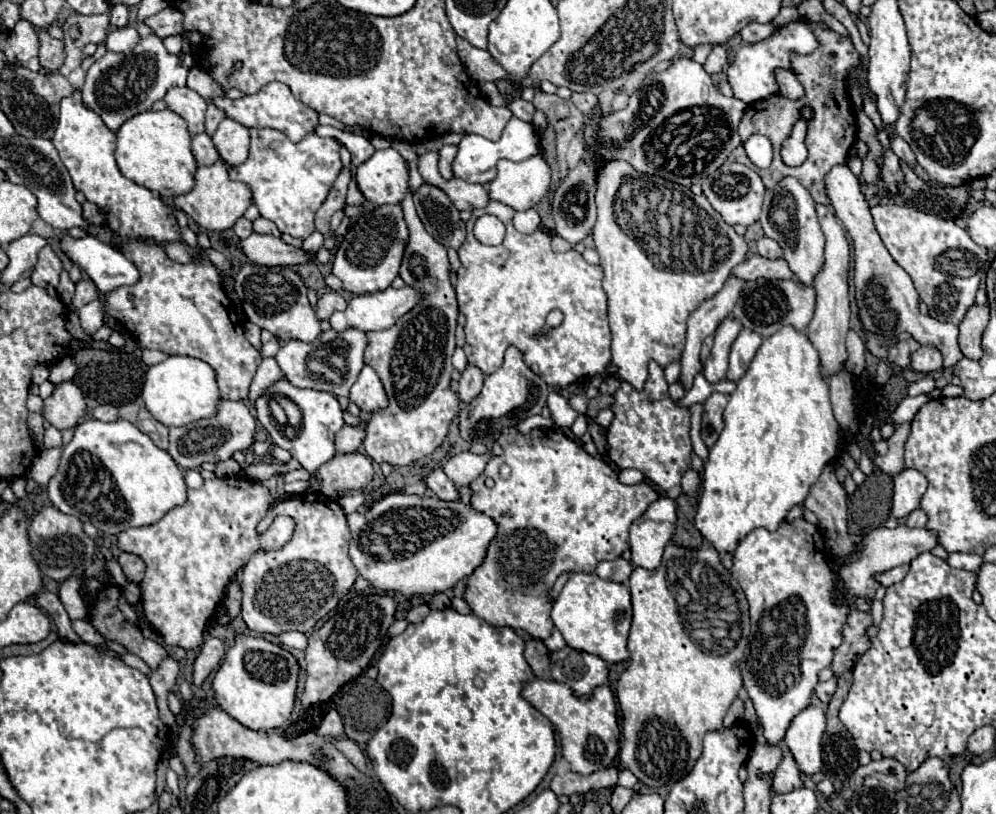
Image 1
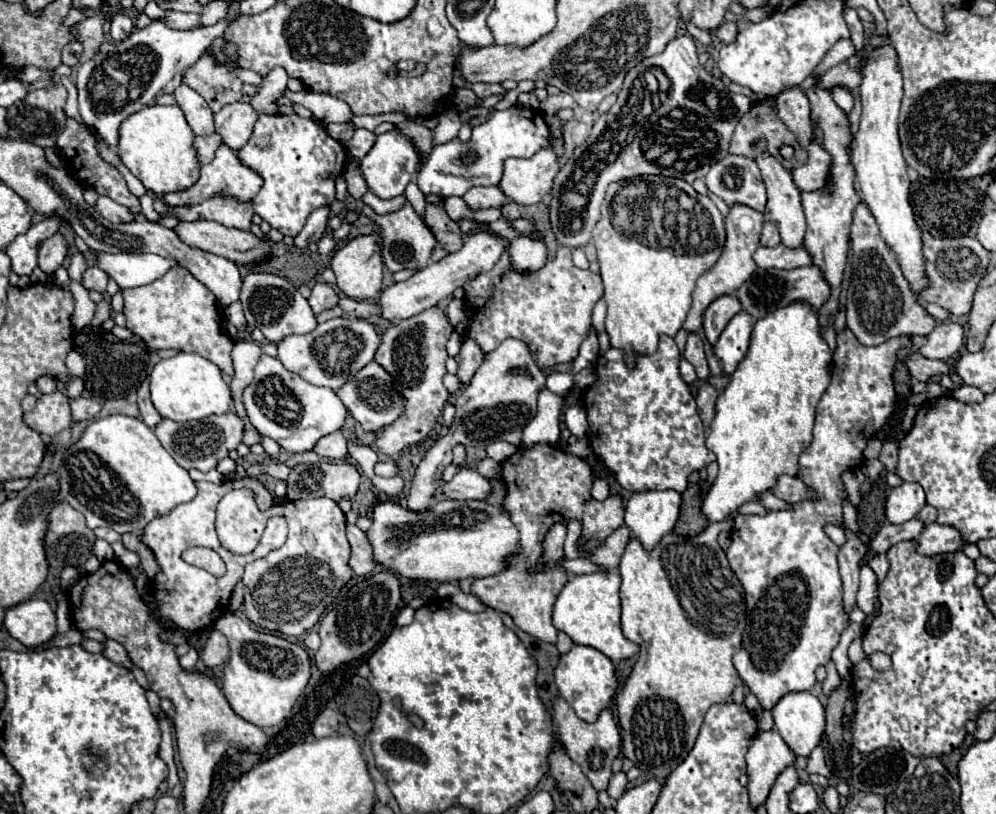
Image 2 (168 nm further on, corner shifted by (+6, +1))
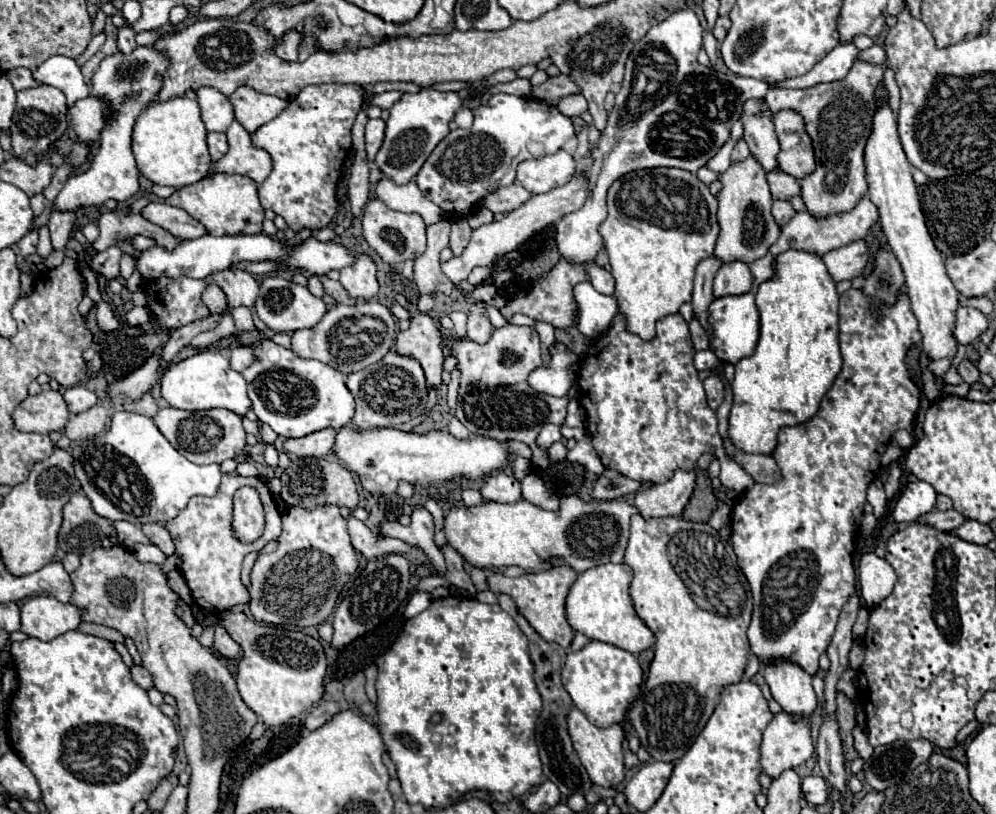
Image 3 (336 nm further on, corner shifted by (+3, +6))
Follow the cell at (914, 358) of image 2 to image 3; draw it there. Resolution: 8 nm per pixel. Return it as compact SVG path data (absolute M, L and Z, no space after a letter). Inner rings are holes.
M962 360L962 364L958 366L958 372L964 378L964 382L968 382L968 384L978 384L980 382L980 370L970 360Z

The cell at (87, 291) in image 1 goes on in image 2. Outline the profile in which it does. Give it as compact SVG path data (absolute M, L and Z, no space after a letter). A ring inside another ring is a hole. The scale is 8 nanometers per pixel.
M89 267L89 269L83 273L81 285L83 285L87 291L99 291L99 293L105 293L107 281L109 281L109 277L107 277L99 267Z

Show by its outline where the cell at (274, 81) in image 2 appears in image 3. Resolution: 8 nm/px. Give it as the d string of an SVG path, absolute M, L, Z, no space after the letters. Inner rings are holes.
M298 30L286 32L282 36L278 48L276 48L278 56L284 58L284 60L298 60L298 46L300 46L300 42L302 42L302 32L298 32Z

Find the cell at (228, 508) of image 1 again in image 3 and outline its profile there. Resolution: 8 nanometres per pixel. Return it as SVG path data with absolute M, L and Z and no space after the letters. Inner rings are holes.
M226 474L222 478L220 490L218 490L218 494L214 498L194 496L190 500L190 504L174 520L166 522L166 528L168 528L168 532L174 538L176 554L182 556L180 572L184 574L184 578L186 578L190 590L192 590L194 602L200 608L214 610L214 612L222 612L222 610L228 610L228 608L238 606L238 604L248 604L250 594L248 594L246 586L240 582L240 564L242 564L242 558L248 552L252 552L252 550L260 550L266 542L276 540L280 536L280 532L282 532L280 514L276 510L276 504L272 500L272 494L268 492L264 480L260 480L260 478L230 476L230 474ZM242 486L254 486L258 490L258 494L260 494L260 500L262 500L264 510L268 512L266 514L266 524L264 524L262 536L258 540L250 542L250 544L238 542L238 538L234 536L232 524L228 524L232 520L230 510L234 508L232 496ZM198 596L200 596L200 600L198 600Z

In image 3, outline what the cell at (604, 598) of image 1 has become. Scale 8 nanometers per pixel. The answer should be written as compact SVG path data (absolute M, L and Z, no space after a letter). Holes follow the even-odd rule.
M602 564L578 574L578 580L572 584L566 598L566 614L570 626L588 636L590 640L600 640L624 648L632 654L640 654L656 644L654 634L634 612L634 602L630 600L630 582L632 568L626 564Z

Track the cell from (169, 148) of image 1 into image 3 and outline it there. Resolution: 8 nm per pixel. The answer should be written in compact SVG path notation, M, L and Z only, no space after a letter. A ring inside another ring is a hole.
M172 98L168 102L150 104L134 124L132 150L138 170L154 184L182 188L206 178L212 160L198 102L192 98Z

